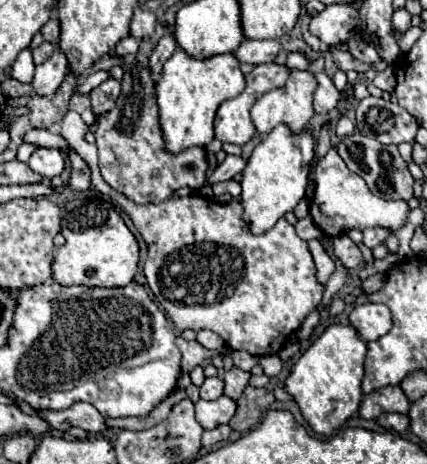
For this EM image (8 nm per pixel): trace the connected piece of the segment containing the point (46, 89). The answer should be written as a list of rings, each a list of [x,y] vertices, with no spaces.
[[[58,48],[58,50],[54,50],[54,54],[44,64],[36,66],[32,88],[40,96],[50,96],[58,90],[58,86],[62,84],[66,74],[68,74],[68,58]]]

